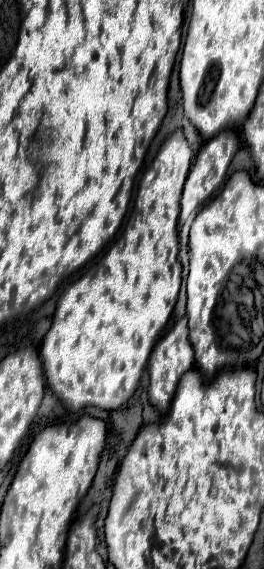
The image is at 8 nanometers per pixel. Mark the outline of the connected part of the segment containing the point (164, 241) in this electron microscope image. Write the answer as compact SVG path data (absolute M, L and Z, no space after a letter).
M178 129L160 147L150 169L144 173L138 185L134 213L128 219L124 233L114 241L108 253L88 269L58 301L50 331L42 341L42 363L46 383L54 397L62 401L69 412L76 412L86 406L100 407L112 411L128 403L134 395L142 371L148 363L150 351L168 323L182 283L182 265L178 263L178 213L180 195L186 175L192 165L192 149Z

